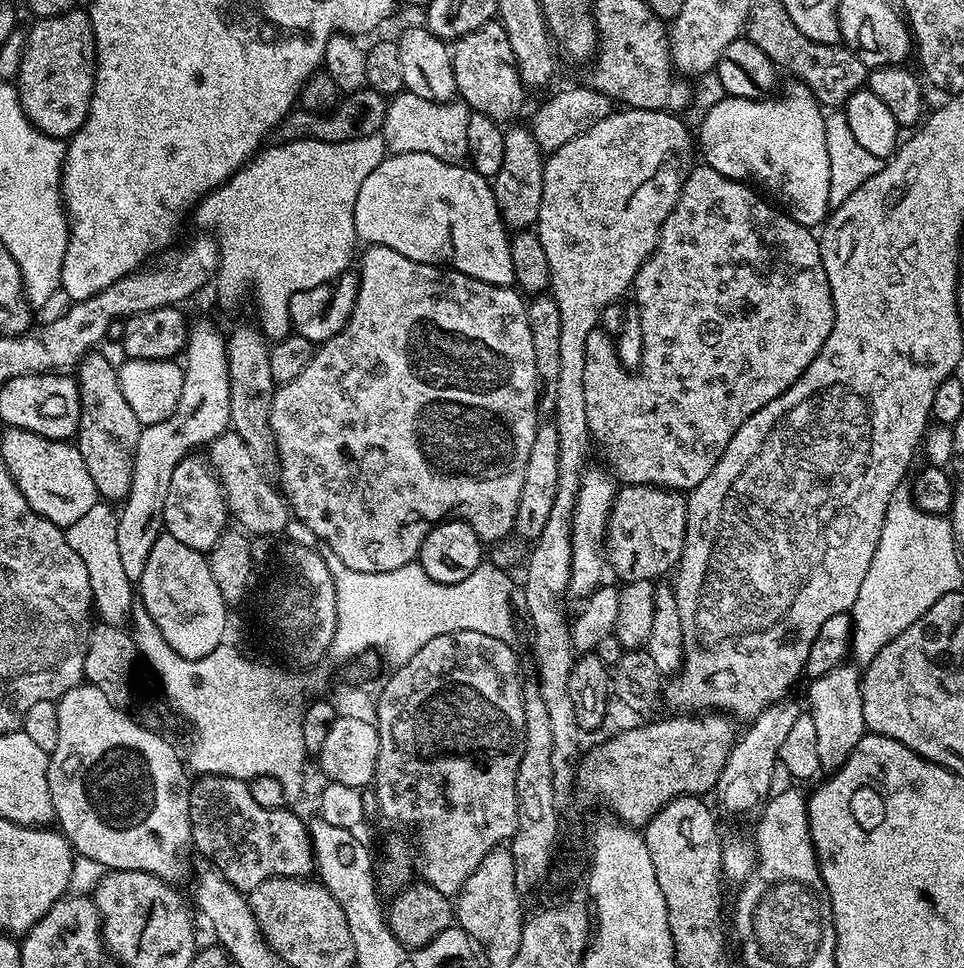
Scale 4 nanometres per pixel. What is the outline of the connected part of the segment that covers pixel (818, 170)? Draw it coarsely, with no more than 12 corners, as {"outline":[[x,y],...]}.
{"outline":[[803,82],[725,95],[703,163],[769,188],[794,222],[830,215],[826,112]]}

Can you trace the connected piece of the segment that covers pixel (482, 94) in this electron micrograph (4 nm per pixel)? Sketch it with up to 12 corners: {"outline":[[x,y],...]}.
{"outline":[[499,22],[455,41],[459,99],[512,122],[524,108],[514,50]]}

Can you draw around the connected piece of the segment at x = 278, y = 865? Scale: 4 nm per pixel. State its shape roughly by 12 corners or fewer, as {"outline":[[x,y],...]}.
{"outline":[[191,781],[191,847],[245,894],[316,867],[305,821]]}

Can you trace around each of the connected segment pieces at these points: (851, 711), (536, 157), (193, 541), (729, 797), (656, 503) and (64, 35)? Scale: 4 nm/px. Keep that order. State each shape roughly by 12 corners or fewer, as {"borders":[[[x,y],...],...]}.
{"borders":[[[843,662],[808,685],[820,767],[866,735],[862,672]],[[531,127],[504,128],[502,170],[491,181],[512,230],[540,213],[545,157]],[[207,459],[174,466],[163,531],[212,551],[228,499]],[[771,704],[726,758],[714,796],[755,813],[802,704]],[[651,484],[621,487],[606,560],[621,581],[680,563],[688,501]],[[84,10],[37,19],[14,77],[38,131],[86,122],[96,39]]]}

